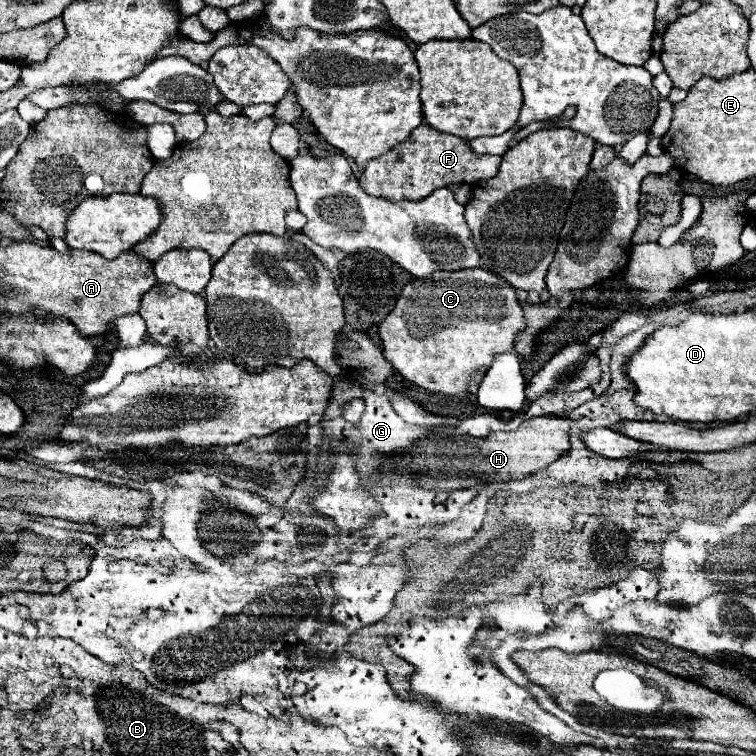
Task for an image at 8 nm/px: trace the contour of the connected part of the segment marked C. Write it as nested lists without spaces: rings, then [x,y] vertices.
[[[475,267],[461,271],[435,271],[425,279],[413,279],[407,283],[393,311],[379,325],[379,337],[383,341],[385,359],[391,361],[395,371],[399,371],[409,383],[429,393],[459,397],[469,393],[471,375],[475,371],[487,371],[495,355],[513,349],[515,337],[519,331],[523,331],[523,327],[523,309],[517,301],[515,289],[507,285],[505,279],[495,277],[495,273]]]

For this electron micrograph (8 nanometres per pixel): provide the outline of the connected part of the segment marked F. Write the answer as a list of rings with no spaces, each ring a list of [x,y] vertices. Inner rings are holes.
[[[419,125],[407,141],[399,143],[385,155],[371,159],[359,179],[359,185],[373,197],[383,197],[389,201],[421,201],[439,187],[451,183],[477,183],[487,181],[497,175],[501,157],[477,155],[469,149],[467,141],[455,135],[435,131],[429,125]]]

